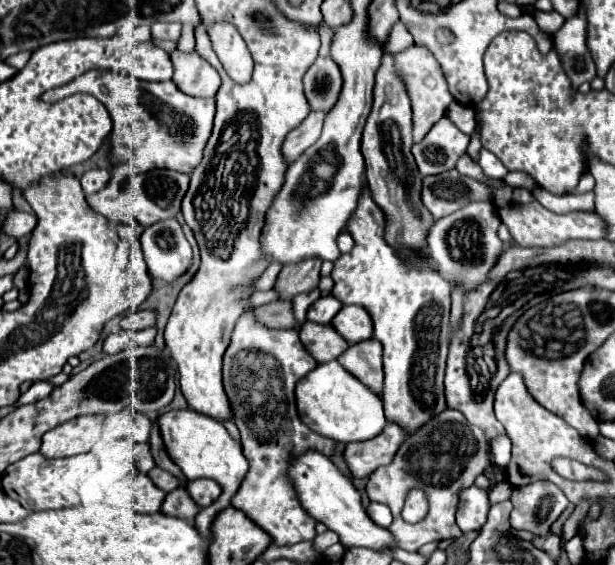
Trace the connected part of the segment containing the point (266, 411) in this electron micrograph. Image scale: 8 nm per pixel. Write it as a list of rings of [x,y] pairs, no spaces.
[[[245,308],[241,318],[237,320],[233,336],[231,336],[231,344],[223,356],[223,386],[225,386],[225,394],[231,402],[231,420],[239,428],[243,454],[251,464],[245,480],[241,482],[237,494],[233,496],[231,506],[243,510],[249,518],[253,518],[255,524],[259,524],[267,534],[271,534],[275,546],[291,546],[297,542],[313,540],[317,536],[317,532],[315,532],[317,520],[311,514],[307,514],[307,510],[301,506],[297,492],[293,488],[293,482],[287,476],[291,458],[301,456],[303,452],[309,452],[309,450],[323,452],[327,458],[331,458],[337,448],[335,440],[325,438],[325,436],[313,432],[311,428],[307,428],[301,422],[297,408],[295,408],[295,384],[303,376],[307,376],[315,366],[317,366],[317,360],[301,344],[299,330],[267,328],[255,320],[253,308]]]

